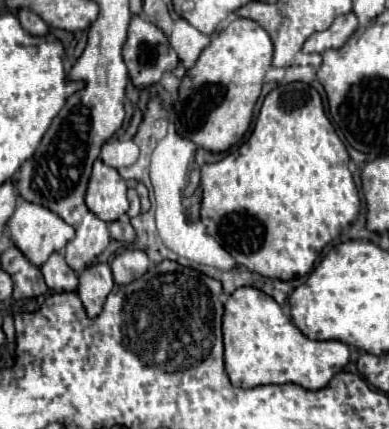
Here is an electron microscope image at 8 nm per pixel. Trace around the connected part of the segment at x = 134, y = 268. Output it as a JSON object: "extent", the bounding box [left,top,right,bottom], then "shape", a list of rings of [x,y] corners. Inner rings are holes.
{"extent":[111,249,149,285],"shape":[[[125,249],[111,263],[113,279],[119,285],[131,283],[131,281],[143,277],[143,273],[147,273],[147,269],[149,269],[149,257],[147,257],[147,253],[143,253],[139,249]]]}

